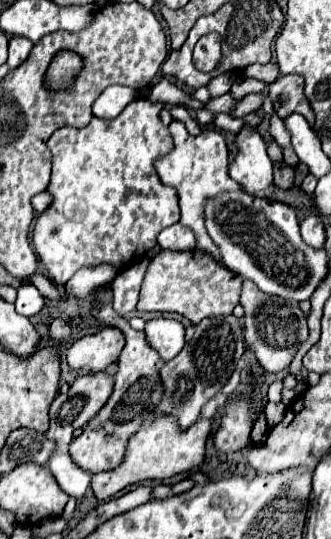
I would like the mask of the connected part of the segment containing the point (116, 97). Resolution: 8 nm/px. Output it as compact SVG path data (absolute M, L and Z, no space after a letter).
M112 85L94 101L94 115L96 117L116 117L132 99L136 99L134 89Z

